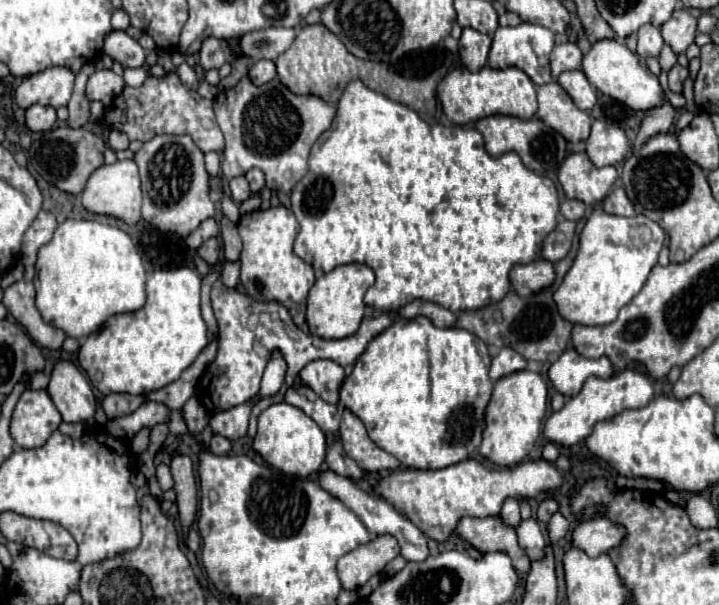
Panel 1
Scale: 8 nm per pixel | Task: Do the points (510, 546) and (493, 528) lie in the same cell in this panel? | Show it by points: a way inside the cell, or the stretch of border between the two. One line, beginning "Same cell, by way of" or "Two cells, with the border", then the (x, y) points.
Same cell, by way of (497, 540)

